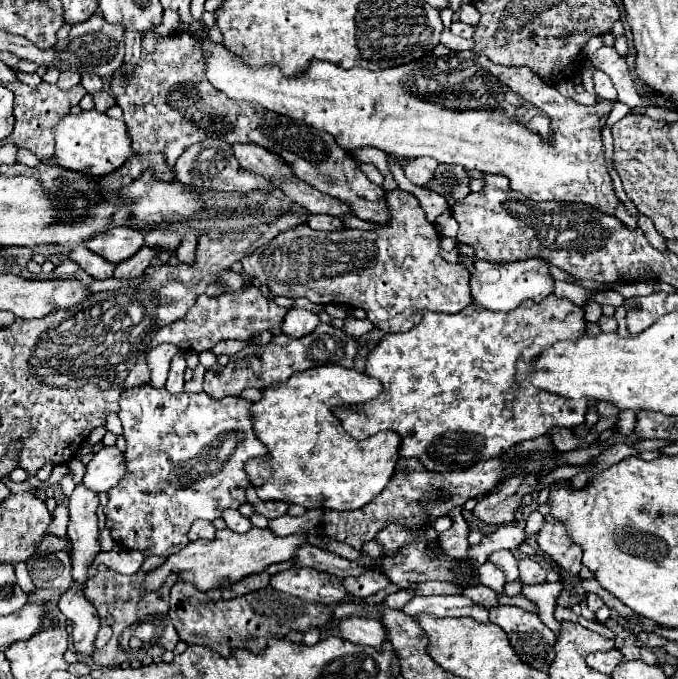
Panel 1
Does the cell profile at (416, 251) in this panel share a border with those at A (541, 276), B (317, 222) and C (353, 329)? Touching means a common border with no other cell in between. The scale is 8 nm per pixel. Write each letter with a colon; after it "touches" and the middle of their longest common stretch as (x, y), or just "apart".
A: touches (469, 289)
B: touches (323, 229)
C: touches (372, 322)

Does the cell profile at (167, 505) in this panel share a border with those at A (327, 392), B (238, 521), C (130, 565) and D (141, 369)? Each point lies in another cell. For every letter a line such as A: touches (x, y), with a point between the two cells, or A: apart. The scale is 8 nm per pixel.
A: touches (260, 442)
B: touches (228, 508)
C: touches (131, 548)
D: touches (135, 386)

